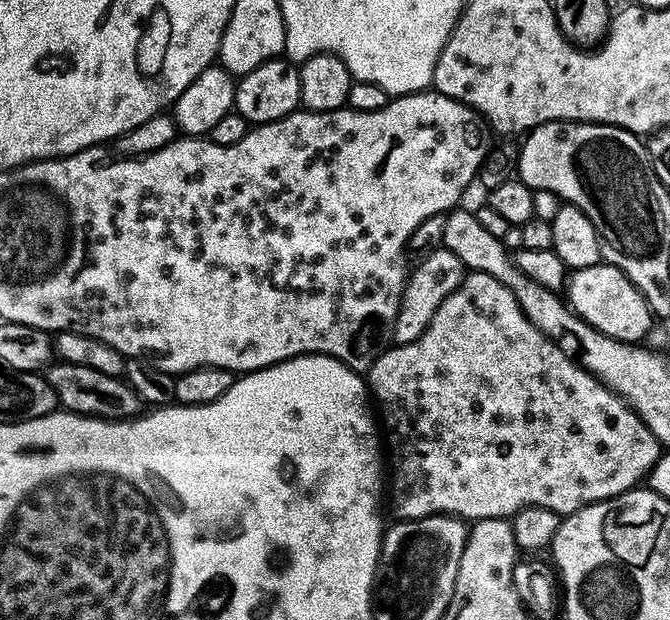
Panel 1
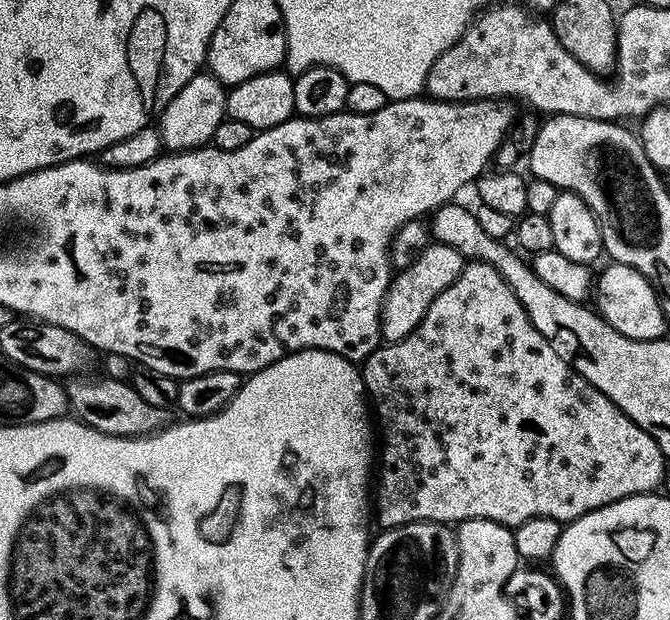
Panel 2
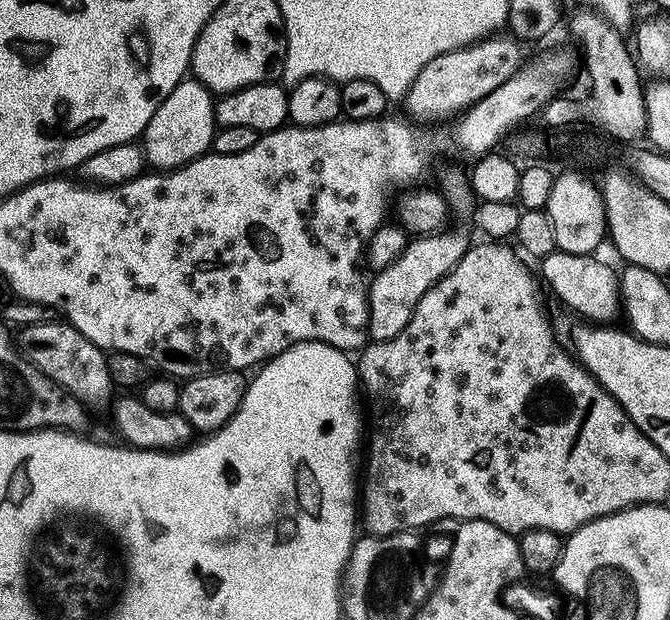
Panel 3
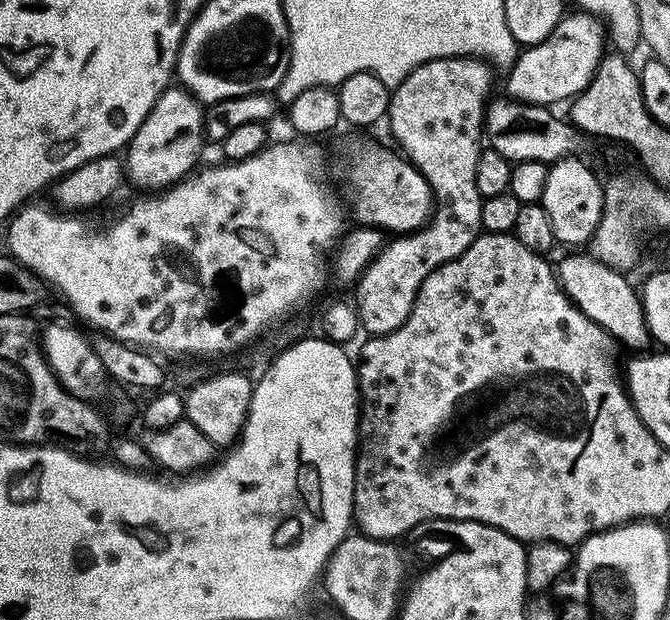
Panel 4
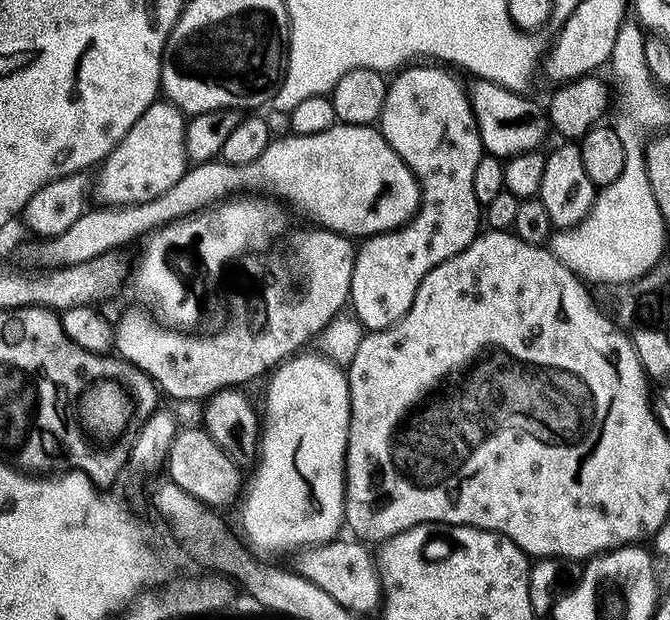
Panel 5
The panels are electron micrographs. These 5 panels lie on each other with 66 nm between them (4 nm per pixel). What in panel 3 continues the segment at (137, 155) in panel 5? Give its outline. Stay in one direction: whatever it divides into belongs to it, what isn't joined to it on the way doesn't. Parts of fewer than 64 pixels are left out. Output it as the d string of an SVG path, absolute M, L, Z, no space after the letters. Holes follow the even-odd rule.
M185 78L154 110L154 118L144 127L142 147L145 161L153 169L171 170L180 168L190 160L205 155L216 137L216 100L214 93L195 78Z

